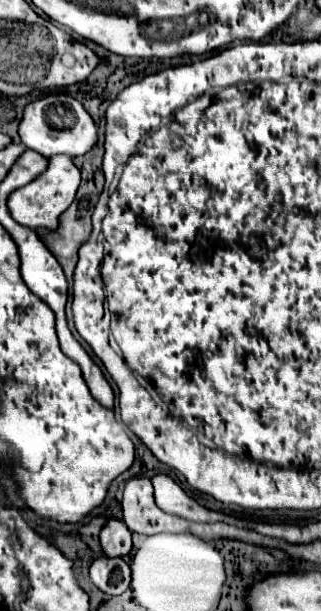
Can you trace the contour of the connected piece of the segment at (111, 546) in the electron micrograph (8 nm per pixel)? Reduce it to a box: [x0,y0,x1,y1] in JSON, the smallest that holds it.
[101,520,131,558]

